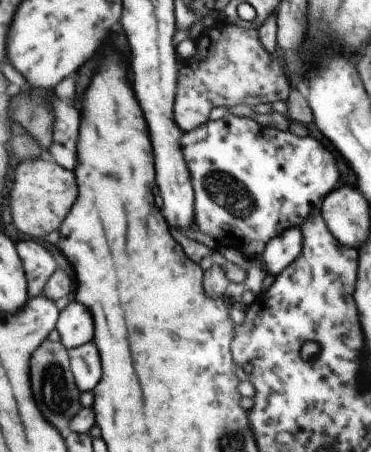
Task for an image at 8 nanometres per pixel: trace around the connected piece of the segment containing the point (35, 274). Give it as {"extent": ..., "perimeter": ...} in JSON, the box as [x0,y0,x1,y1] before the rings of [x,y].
{"extent":[19,239,58,298],"perimeter":[[[27,239],[19,243],[19,255],[29,281],[30,298],[41,296],[49,277],[58,267],[52,248],[46,249],[41,243]]]}

